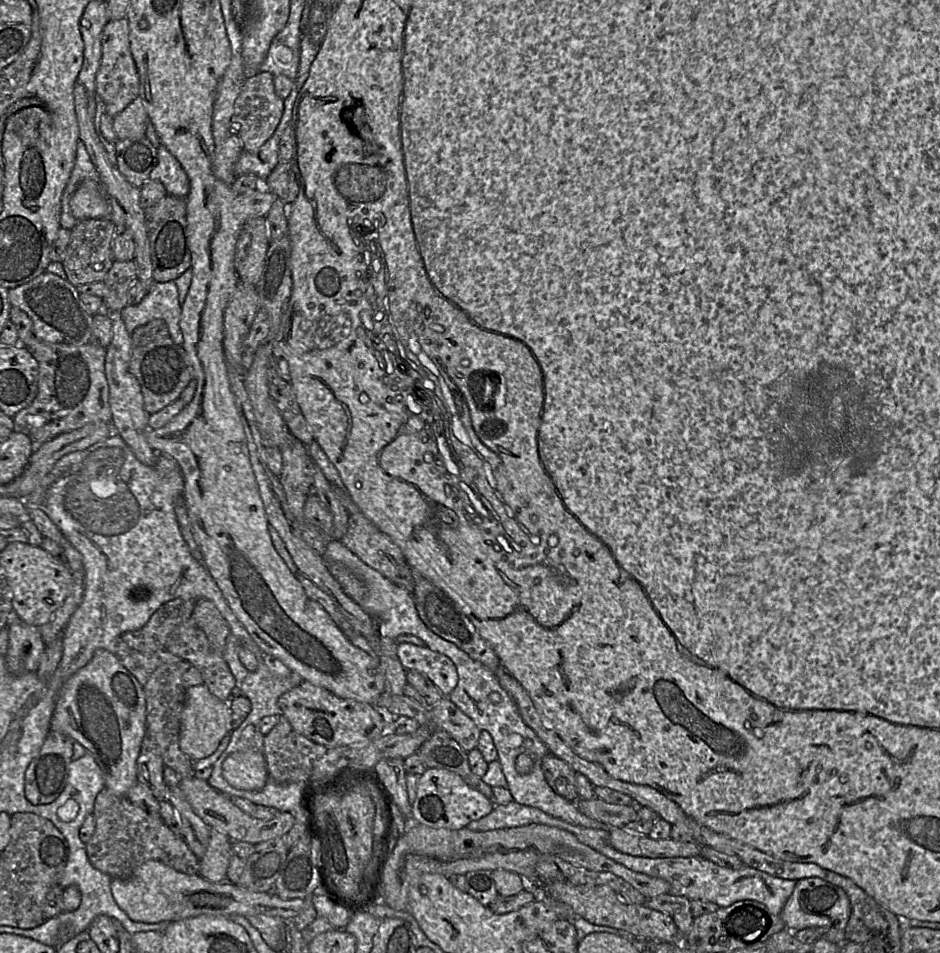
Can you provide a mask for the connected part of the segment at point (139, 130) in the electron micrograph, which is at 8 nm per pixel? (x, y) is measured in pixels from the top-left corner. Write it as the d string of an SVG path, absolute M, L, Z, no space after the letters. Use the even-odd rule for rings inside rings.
M140 98L113 117L113 129L118 139L146 137L149 126L149 118Z

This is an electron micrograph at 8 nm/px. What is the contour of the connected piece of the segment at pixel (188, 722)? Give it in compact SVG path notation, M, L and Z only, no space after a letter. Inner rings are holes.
M204 684L186 689L179 734L179 747L184 754L193 761L208 757L231 730L231 709L228 702L214 696Z

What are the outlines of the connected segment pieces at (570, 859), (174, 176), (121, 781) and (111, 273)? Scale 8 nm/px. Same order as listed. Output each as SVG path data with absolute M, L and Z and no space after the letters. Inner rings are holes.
M406 820L406 831L399 836L383 865L381 895L375 903L382 903L394 910L406 911L410 886L426 873L449 876L465 875L476 870L506 869L526 878L528 885L526 891L534 892L537 899L554 910L560 919L572 921L578 917L573 909L549 896L539 884L536 866L543 858L558 858L576 867L613 873L631 884L647 899L669 892L670 885L666 880L632 871L581 843L572 833L556 827L530 824L488 831L474 831L467 827L450 830L432 828L420 823L409 825Z
M164 146L158 148L157 159L149 180L160 181L167 194L185 198L189 192L189 179L178 160Z
M98 649L92 659L70 676L59 690L50 731L69 736L82 745L101 768L106 787L125 797L128 790L138 783L137 759L147 735L143 685L115 654Z
M115 260L104 278L107 295L104 303L111 312L120 312L128 306L127 292L130 286L138 280L137 265L132 261Z

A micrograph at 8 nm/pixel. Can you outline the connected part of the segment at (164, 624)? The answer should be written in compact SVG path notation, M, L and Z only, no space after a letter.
M176 598L160 606L138 630L125 632L121 639L134 651L153 653L166 647L169 636L193 613L195 601Z

